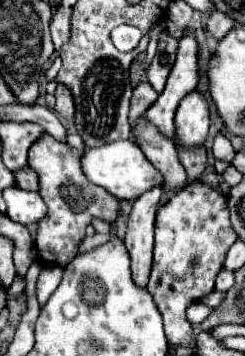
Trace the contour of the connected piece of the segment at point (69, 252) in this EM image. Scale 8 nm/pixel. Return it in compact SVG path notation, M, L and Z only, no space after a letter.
M42 133L40 139L30 147L28 153L28 165L38 173L40 189L44 203L48 205L48 215L38 223L36 233L36 253L38 261L42 265L66 265L76 255L76 245L84 237L86 225L90 225L92 217L112 221L112 217L118 217L120 201L114 199L108 191L92 185L82 169L80 169L80 157L82 151L70 149L68 145L60 145L52 135Z

